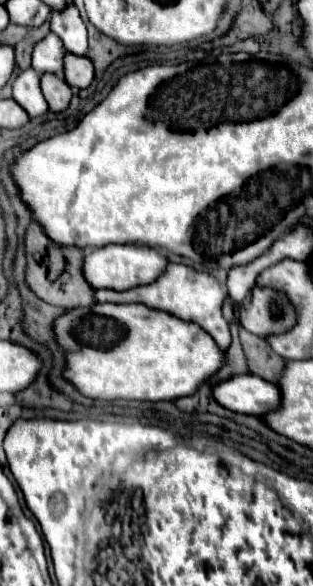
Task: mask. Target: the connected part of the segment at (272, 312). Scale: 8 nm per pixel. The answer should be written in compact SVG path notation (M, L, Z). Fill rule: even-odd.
M252 287L240 307L240 323L258 337L284 333L294 325L294 309L282 293Z

